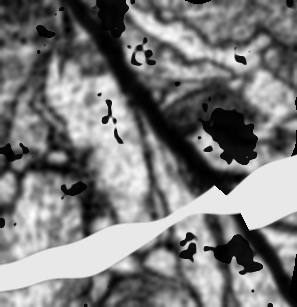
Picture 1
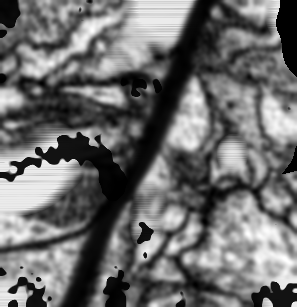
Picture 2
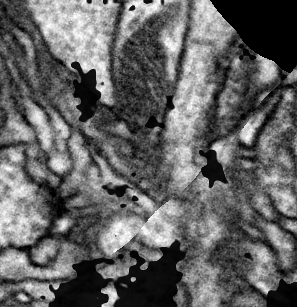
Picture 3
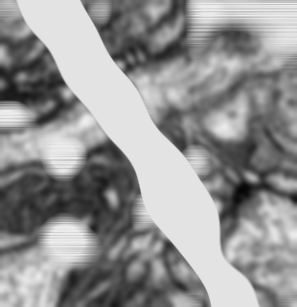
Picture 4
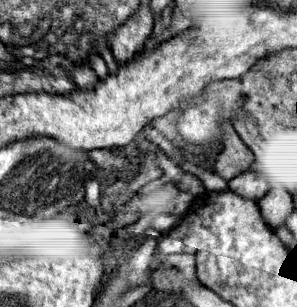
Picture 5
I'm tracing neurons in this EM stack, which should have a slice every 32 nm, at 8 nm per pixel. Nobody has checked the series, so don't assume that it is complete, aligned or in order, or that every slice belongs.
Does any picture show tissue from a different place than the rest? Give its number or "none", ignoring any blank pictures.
none

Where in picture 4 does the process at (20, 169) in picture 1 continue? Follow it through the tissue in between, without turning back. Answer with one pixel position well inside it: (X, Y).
(285, 183)

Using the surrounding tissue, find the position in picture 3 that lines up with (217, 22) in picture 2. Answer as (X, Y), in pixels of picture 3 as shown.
(228, 297)

